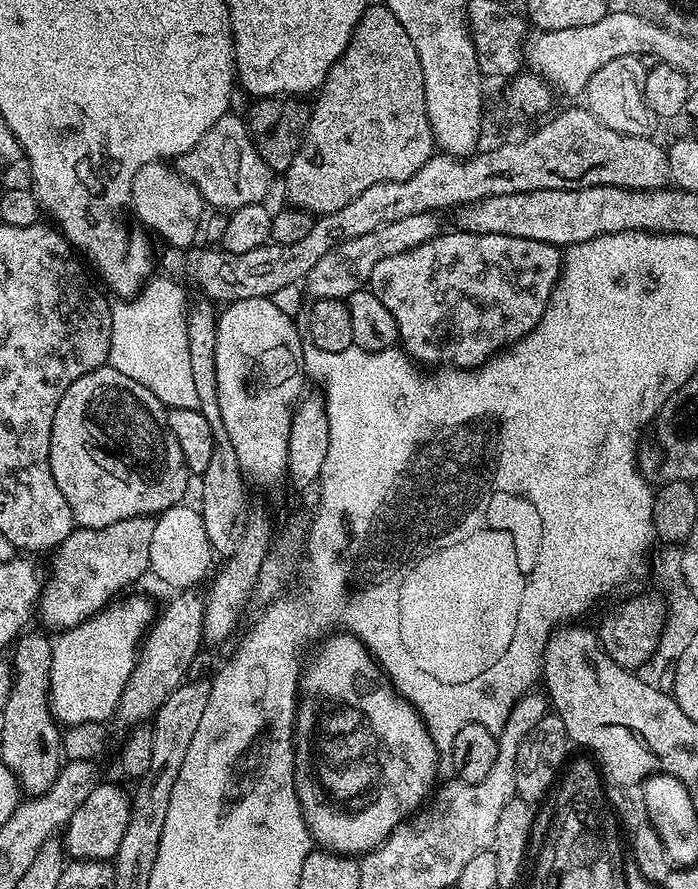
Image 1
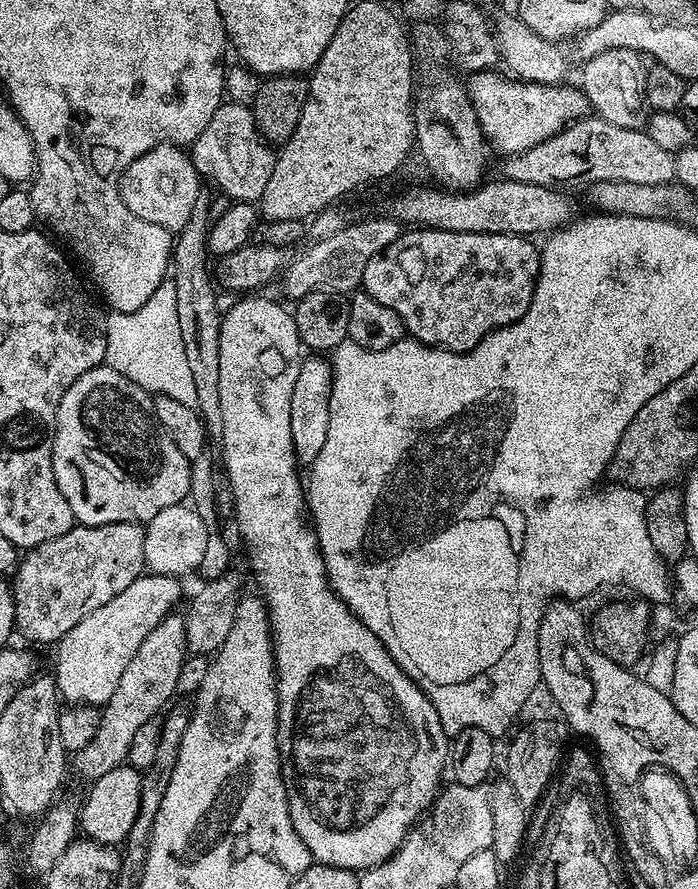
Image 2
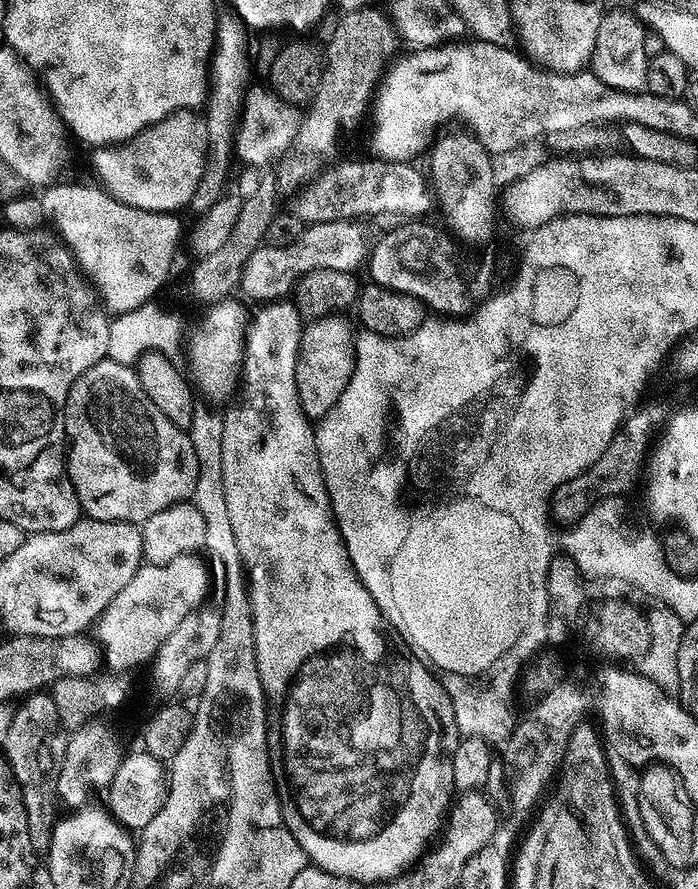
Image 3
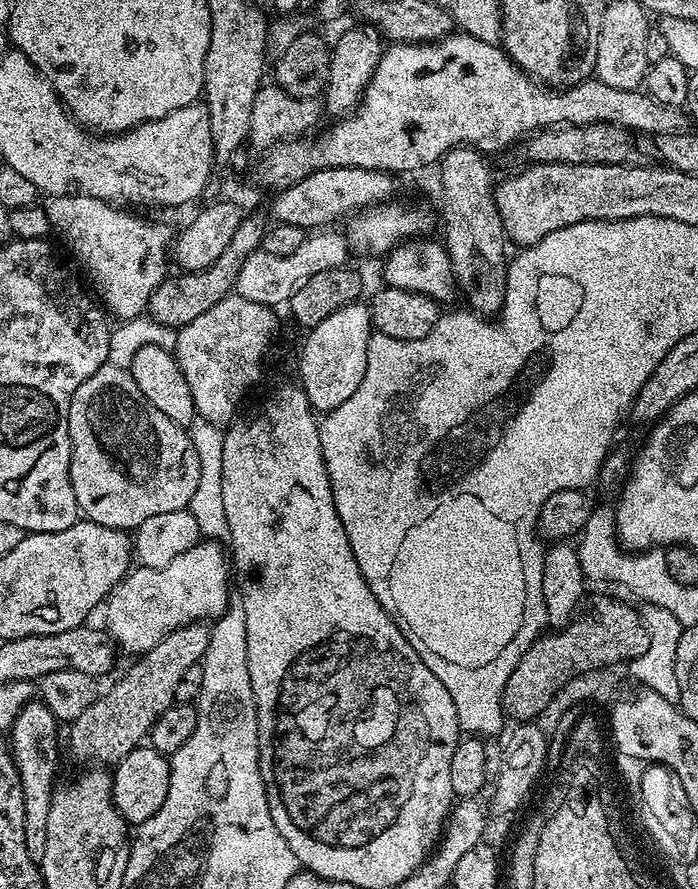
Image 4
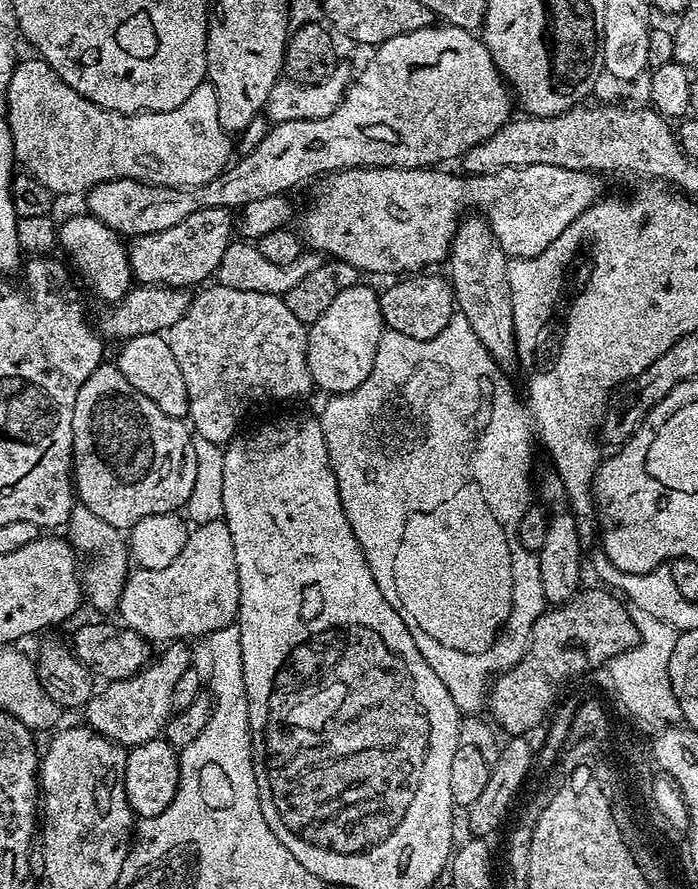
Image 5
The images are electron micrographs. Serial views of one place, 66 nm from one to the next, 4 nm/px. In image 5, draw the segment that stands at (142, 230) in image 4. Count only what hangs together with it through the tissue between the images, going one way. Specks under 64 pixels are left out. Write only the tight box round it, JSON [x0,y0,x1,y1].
[58,214,133,302]

